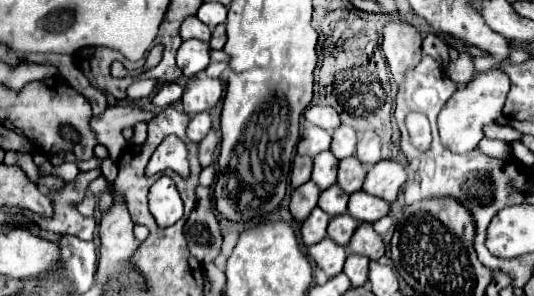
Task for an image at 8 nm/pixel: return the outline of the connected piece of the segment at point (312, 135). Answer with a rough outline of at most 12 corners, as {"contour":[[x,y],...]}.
{"contour":[[321,127],[303,129],[297,153],[315,157],[331,147]]}

